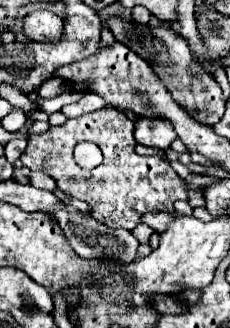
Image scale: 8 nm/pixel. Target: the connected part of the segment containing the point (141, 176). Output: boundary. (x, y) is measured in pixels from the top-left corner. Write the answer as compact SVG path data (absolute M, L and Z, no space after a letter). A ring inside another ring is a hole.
M103 108L103 110L79 116L79 118L71 118L63 126L51 126L43 134L29 136L27 138L27 148L21 154L21 162L29 170L43 170L45 174L49 174L57 182L61 192L87 202L89 204L89 214L97 222L101 222L101 224L105 224L109 228L123 228L123 230L133 232L133 228L141 222L143 214L147 214L147 212L173 212L173 204L177 200L189 200L185 182L177 176L177 172L171 168L169 162L161 162L161 158L139 156L135 152L133 126L135 126L135 122L125 112L119 112L115 108ZM85 140L95 142L103 152L101 166L97 166L93 170L83 170L73 160L73 148L79 142L85 142Z

